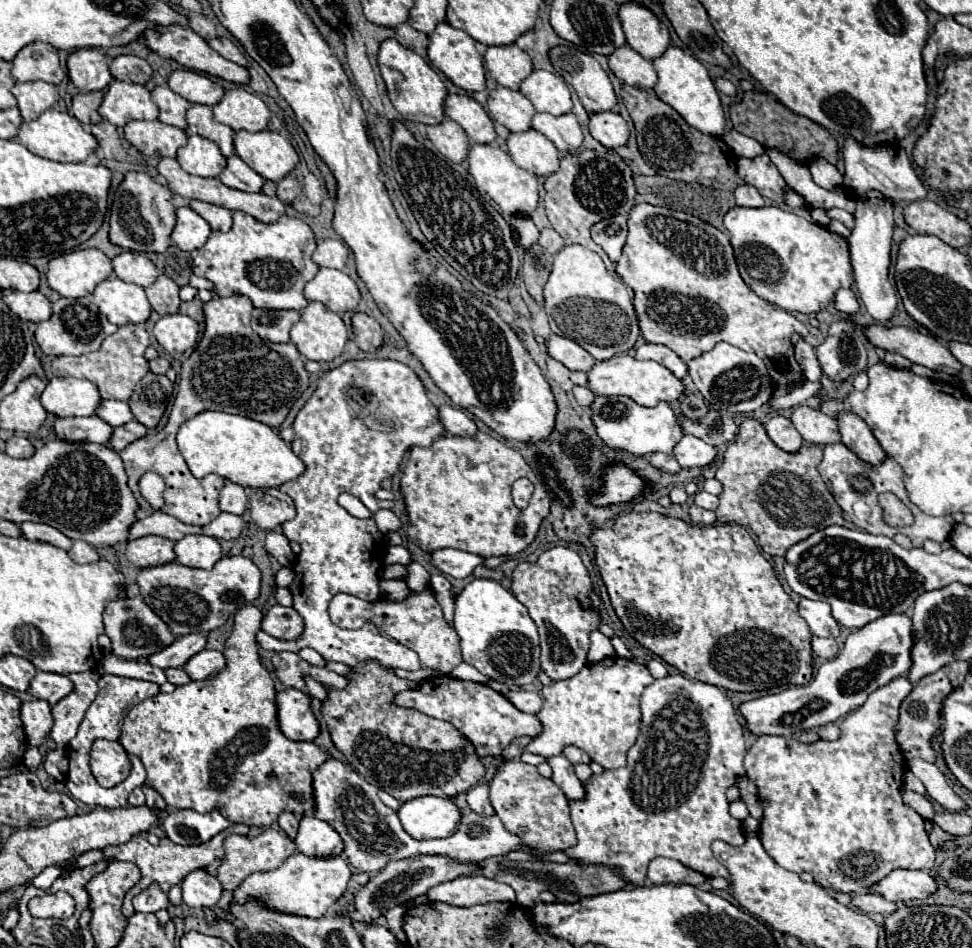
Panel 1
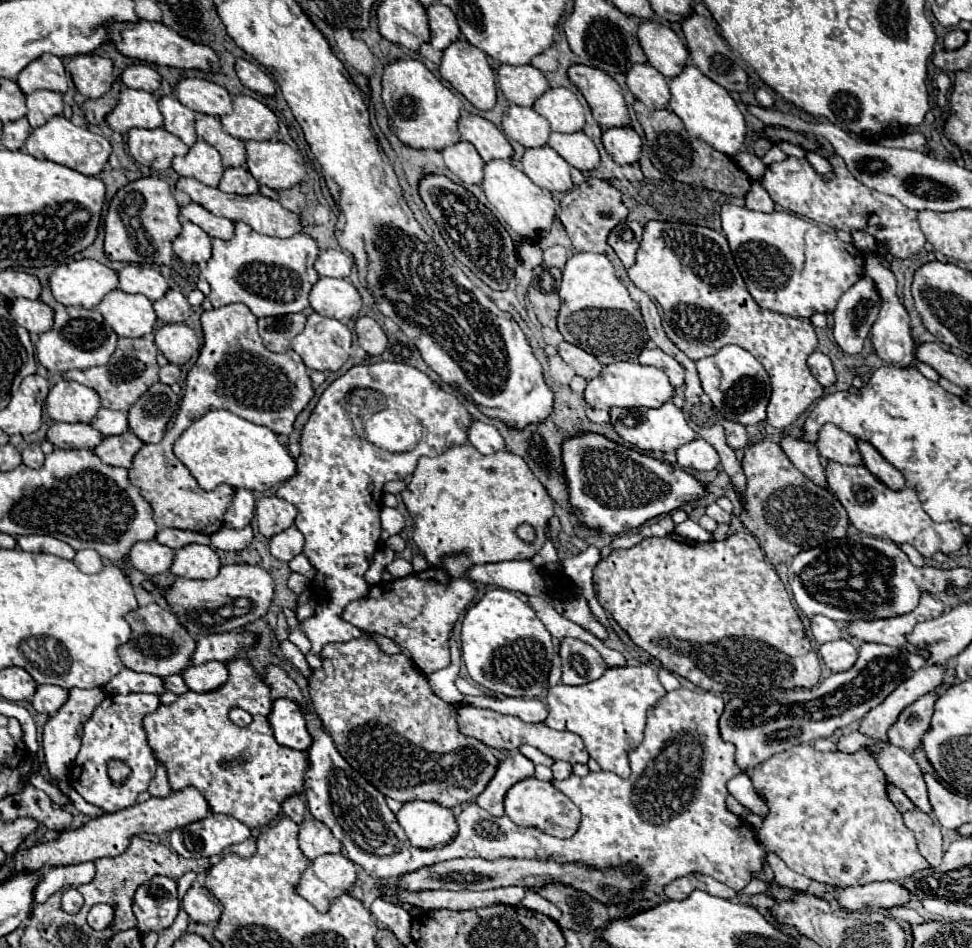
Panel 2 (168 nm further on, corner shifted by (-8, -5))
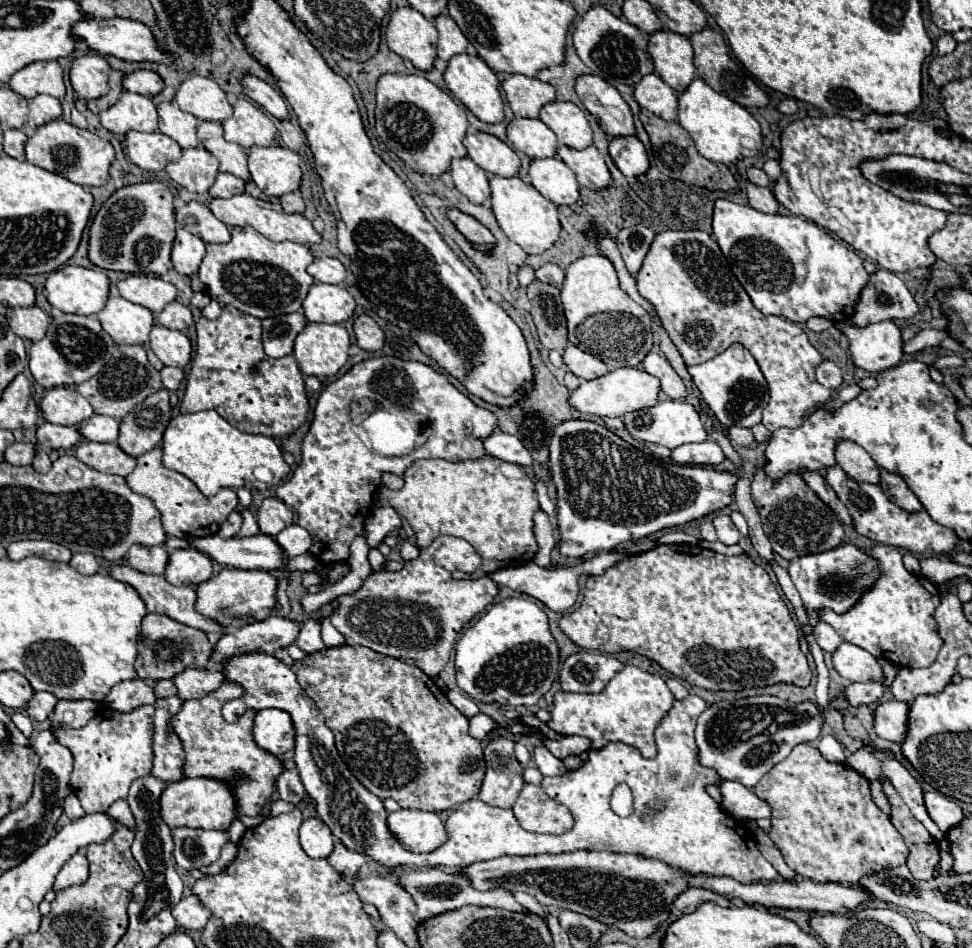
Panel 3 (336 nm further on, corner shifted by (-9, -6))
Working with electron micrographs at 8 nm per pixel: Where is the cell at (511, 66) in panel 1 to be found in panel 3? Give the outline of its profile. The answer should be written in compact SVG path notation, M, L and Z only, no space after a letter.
M511 74L503 80L503 90L515 116L537 118L539 110L555 100L555 88L539 78Z

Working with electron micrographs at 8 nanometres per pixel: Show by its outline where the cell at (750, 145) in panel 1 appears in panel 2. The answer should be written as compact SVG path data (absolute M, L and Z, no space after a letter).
M744 151L736 153L734 161L738 163L738 167L740 167L742 171L746 171L746 173L750 175L750 179L760 179L760 177L764 175L764 171L766 171L766 165L762 163L762 159L758 159L756 155L744 153Z

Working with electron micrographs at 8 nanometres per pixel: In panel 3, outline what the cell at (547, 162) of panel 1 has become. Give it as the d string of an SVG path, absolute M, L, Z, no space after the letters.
M557 156L531 160L531 184L555 204L573 204L579 198L579 184L573 170Z

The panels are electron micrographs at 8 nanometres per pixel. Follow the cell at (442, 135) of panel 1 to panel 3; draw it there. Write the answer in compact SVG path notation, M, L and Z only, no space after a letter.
M469 156L451 160L451 176L459 192L463 192L471 202L483 204L489 198L489 178L487 172L477 166Z

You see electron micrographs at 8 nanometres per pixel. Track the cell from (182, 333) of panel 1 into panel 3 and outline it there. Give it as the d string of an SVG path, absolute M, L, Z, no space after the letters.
M155 324L151 330L151 350L165 366L183 368L191 360L191 342L179 330L169 330Z

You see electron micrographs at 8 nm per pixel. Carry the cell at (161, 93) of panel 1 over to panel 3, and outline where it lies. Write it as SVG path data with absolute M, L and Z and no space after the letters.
M161 102L157 106L157 112L159 112L159 132L173 138L181 148L193 148L199 144L195 136L199 120L193 114L179 110L175 102Z

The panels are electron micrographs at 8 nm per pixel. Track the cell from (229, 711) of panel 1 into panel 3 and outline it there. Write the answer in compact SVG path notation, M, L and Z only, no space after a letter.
M223 682L219 690L207 694L201 700L185 700L179 714L171 718L171 726L185 750L185 776L187 778L213 778L229 784L235 800L237 814L243 816L259 816L275 792L275 778L279 778L279 770L283 770L281 758L267 754L267 750L255 746L251 726L255 718L255 710L247 710L239 722L225 722L221 716L221 708L225 702L239 698L243 694L243 686L237 682Z

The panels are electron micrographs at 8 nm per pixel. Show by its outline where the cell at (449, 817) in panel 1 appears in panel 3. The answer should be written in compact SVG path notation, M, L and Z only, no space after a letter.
M401 808L387 818L395 838L413 852L433 852L447 842L447 830L437 812Z

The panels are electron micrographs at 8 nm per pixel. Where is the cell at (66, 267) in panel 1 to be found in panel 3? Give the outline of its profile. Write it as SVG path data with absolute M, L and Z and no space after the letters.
M63 266L47 276L45 290L53 308L93 316L109 298L109 278L99 268Z

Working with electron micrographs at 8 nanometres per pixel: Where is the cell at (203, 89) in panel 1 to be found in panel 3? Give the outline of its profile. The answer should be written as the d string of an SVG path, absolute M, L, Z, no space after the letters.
M205 76L187 78L179 86L175 102L183 112L189 112L199 120L223 122L233 114L233 108L227 102L227 94L215 80Z

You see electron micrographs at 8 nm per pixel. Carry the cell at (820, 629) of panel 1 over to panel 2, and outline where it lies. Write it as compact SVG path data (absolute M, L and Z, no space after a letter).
M818 615L818 617L812 619L812 633L814 633L816 643L820 643L820 645L828 643L828 641L836 641L836 639L842 637L840 627L832 619L822 617L822 615Z

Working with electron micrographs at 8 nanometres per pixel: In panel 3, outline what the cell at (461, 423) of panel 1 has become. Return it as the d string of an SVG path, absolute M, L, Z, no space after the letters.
M495 430L487 438L483 438L483 446L485 446L485 452L493 458L513 462L519 466L533 466L529 450L519 442L519 438L515 438L511 434Z

